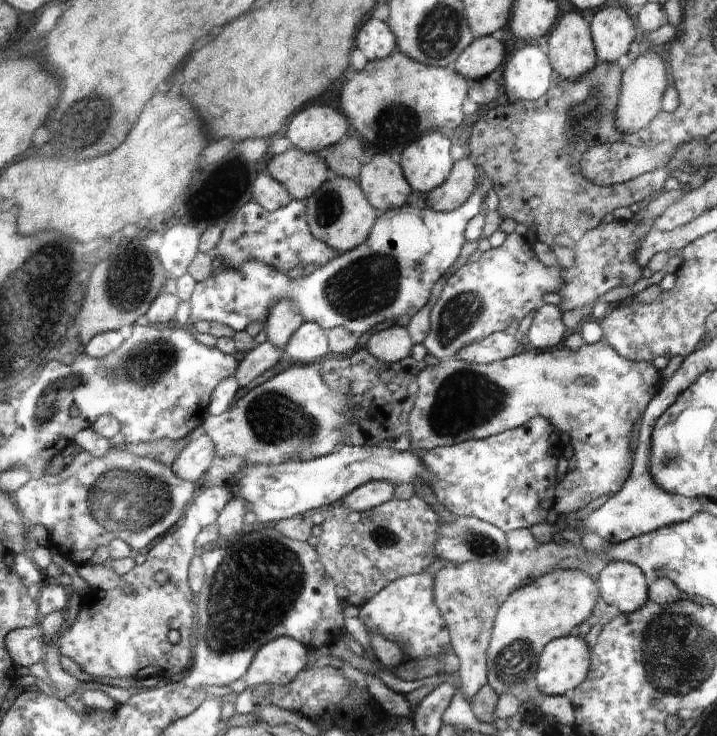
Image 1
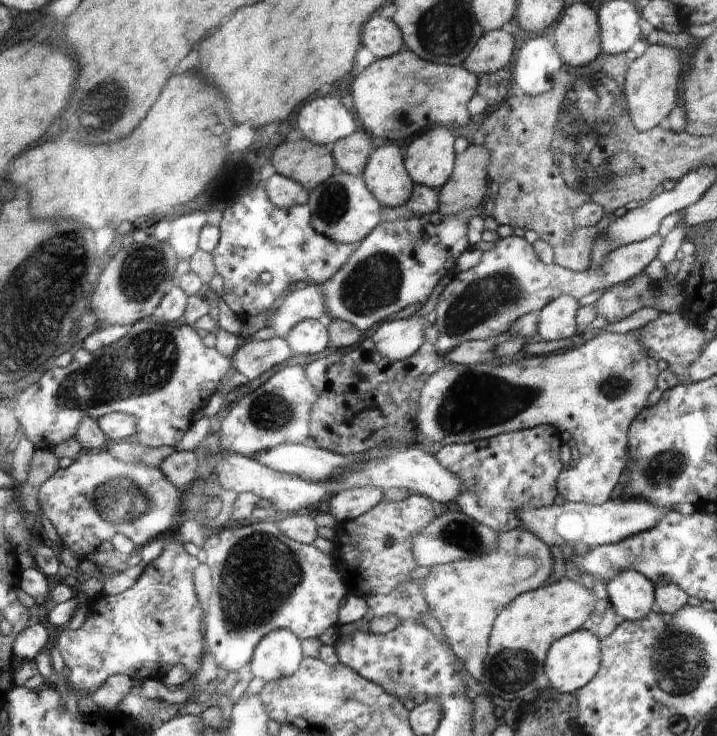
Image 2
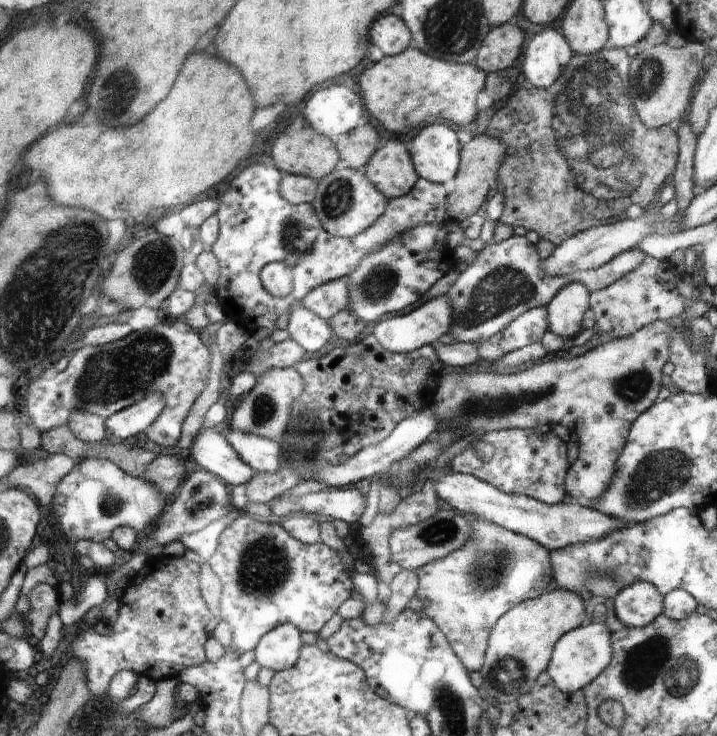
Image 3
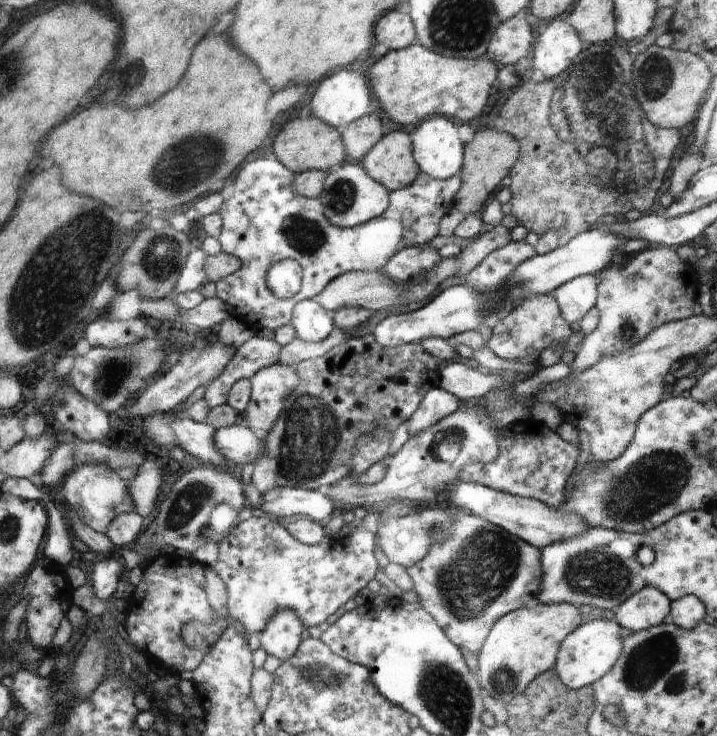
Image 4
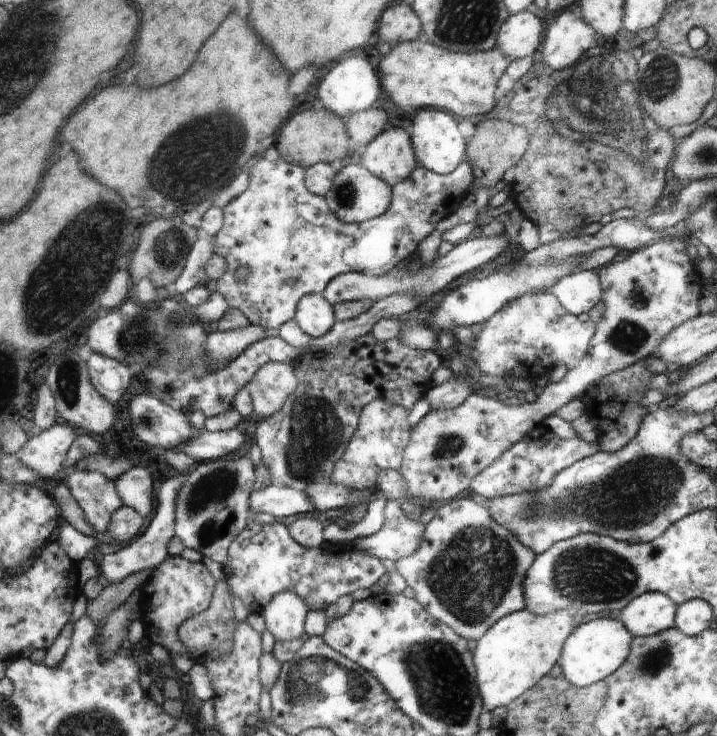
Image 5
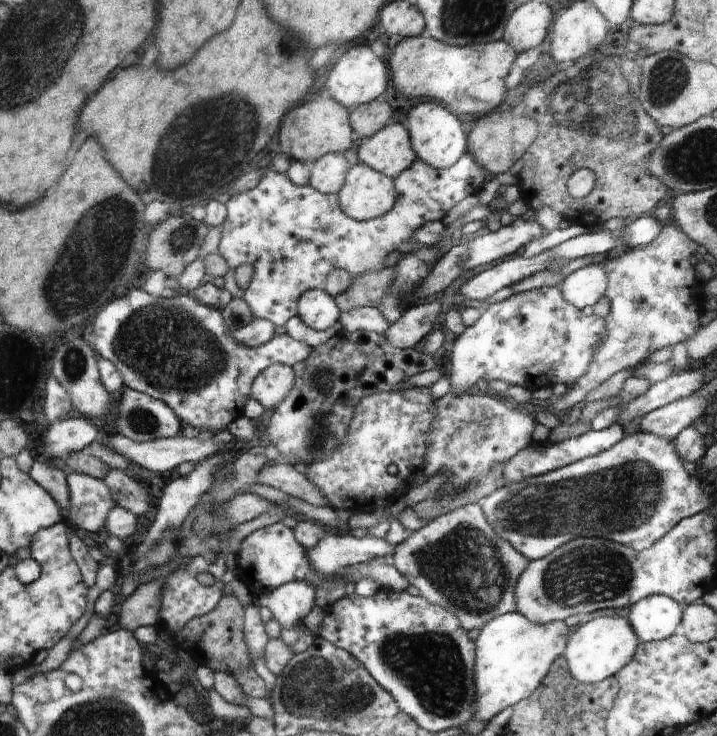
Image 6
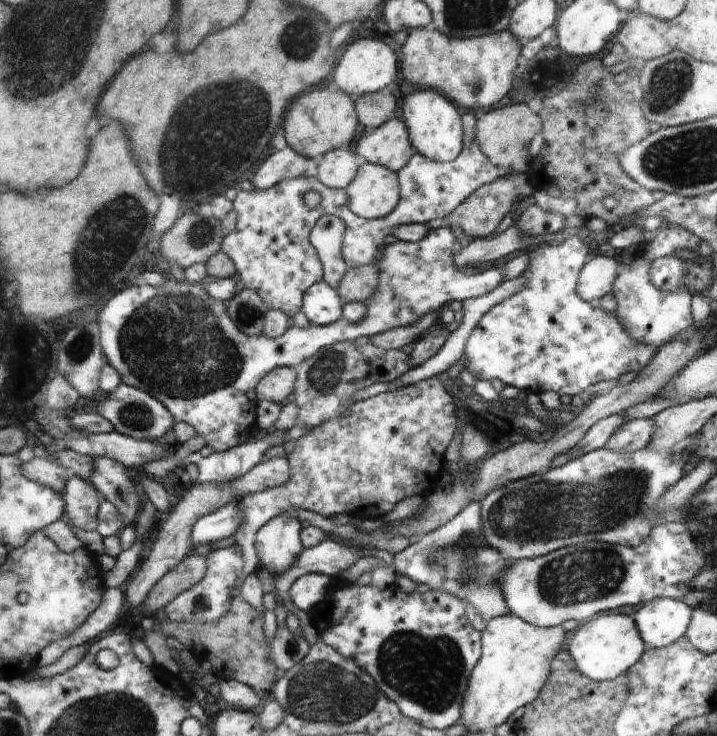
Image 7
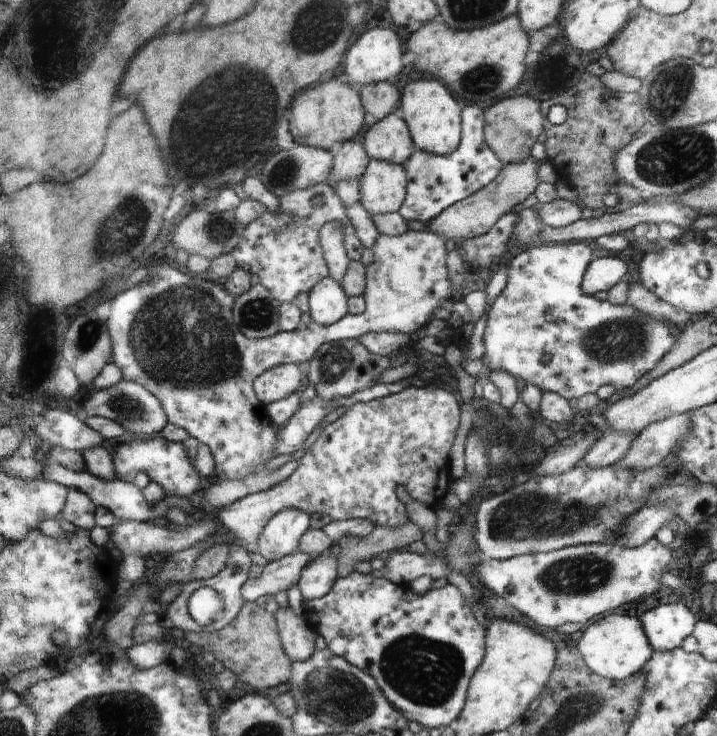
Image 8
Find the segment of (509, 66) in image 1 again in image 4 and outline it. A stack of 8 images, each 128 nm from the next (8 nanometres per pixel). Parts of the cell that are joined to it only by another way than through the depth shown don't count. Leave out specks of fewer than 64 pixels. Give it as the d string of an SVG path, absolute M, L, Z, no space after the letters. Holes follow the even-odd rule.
M559 18L554 22L546 22L546 30L540 34L534 44L534 66L546 76L558 76L564 72L574 58L584 50L584 42L580 40L579 32L566 20Z

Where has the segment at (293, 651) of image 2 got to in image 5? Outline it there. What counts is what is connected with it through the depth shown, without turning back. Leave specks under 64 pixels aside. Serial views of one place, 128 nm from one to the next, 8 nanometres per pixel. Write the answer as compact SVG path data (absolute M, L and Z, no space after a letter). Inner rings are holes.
M282 591L261 610L265 626L277 641L287 643L305 632L305 619L310 612L307 602L291 591Z

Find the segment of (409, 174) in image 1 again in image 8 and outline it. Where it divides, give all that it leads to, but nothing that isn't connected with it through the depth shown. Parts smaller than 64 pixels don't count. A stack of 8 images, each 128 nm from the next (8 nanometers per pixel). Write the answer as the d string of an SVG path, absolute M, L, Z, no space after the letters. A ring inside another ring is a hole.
M424 78L406 84L401 92L397 111L406 121L414 144L420 150L446 156L460 146L460 104L448 92L448 87L438 79Z

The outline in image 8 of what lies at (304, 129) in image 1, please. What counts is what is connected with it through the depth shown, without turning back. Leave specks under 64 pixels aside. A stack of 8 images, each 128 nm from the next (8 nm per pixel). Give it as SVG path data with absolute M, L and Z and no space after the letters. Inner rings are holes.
M372 28L354 42L340 72L348 74L349 83L362 86L392 82L402 66L400 38L390 28Z

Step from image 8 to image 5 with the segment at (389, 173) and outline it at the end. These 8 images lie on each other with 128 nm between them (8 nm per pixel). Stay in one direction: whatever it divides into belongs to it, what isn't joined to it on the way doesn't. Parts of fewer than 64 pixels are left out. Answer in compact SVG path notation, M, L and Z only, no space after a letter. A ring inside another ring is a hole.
M350 164L346 168L338 168L333 188L324 197L339 219L346 223L361 224L389 211L392 206L392 186L370 173L364 165Z

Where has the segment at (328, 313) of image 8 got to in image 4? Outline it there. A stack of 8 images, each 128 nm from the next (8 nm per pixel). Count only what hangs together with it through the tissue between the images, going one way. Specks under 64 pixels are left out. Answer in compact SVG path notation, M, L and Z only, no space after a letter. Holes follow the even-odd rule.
M316 299L302 300L301 303L293 309L292 324L295 337L300 341L316 344L332 333L334 322L332 316L318 304Z

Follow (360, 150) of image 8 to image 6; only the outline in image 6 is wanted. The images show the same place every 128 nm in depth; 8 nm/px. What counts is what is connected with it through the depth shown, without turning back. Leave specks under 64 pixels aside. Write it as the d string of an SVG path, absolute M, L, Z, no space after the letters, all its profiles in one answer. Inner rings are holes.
M325 154L310 165L308 185L322 194L337 194L345 184L350 166L343 154Z

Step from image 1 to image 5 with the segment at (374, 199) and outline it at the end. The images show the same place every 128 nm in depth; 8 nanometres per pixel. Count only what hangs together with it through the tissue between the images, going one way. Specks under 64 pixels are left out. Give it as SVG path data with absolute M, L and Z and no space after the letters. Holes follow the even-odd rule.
M389 126L359 151L361 165L390 186L409 179L420 164L413 149L412 137L402 128Z

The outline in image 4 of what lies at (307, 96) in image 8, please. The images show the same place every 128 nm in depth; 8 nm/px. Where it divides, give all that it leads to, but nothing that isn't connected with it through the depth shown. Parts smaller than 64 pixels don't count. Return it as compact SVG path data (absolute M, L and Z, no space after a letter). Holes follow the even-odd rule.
M314 116L290 120L286 126L276 131L270 147L277 159L297 174L309 170L321 170L328 173L346 164L346 160L350 160L342 131L338 131L337 128Z

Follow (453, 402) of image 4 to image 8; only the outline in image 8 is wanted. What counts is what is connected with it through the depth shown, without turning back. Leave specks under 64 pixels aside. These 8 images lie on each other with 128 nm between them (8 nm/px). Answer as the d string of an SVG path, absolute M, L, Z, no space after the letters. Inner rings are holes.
M583 241L541 243L520 252L510 260L507 284L490 308L484 334L484 364L491 369L503 368L514 378L522 378L570 400L584 394L594 394L606 384L612 384L616 396L633 388L634 383L650 372L672 348L678 336L668 323L646 316L631 304L600 302L583 291L582 282L593 256Z

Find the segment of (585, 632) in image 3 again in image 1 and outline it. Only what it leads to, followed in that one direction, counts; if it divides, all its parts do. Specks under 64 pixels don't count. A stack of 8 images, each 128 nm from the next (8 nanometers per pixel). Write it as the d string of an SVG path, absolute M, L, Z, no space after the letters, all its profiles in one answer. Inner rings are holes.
M574 634L553 640L544 648L544 652L540 656L539 666L535 674L536 687L541 688L542 692L549 695L570 694L573 688L580 686L589 676L593 660L592 652L590 640L586 640L586 635Z

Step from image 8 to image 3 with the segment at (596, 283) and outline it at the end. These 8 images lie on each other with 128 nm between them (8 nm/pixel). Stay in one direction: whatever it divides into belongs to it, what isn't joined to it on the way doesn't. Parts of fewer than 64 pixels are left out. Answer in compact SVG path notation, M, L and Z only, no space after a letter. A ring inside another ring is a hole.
M568 284L562 288L546 310L549 312L549 331L571 341L583 329L583 317L589 310L589 292L584 284Z

